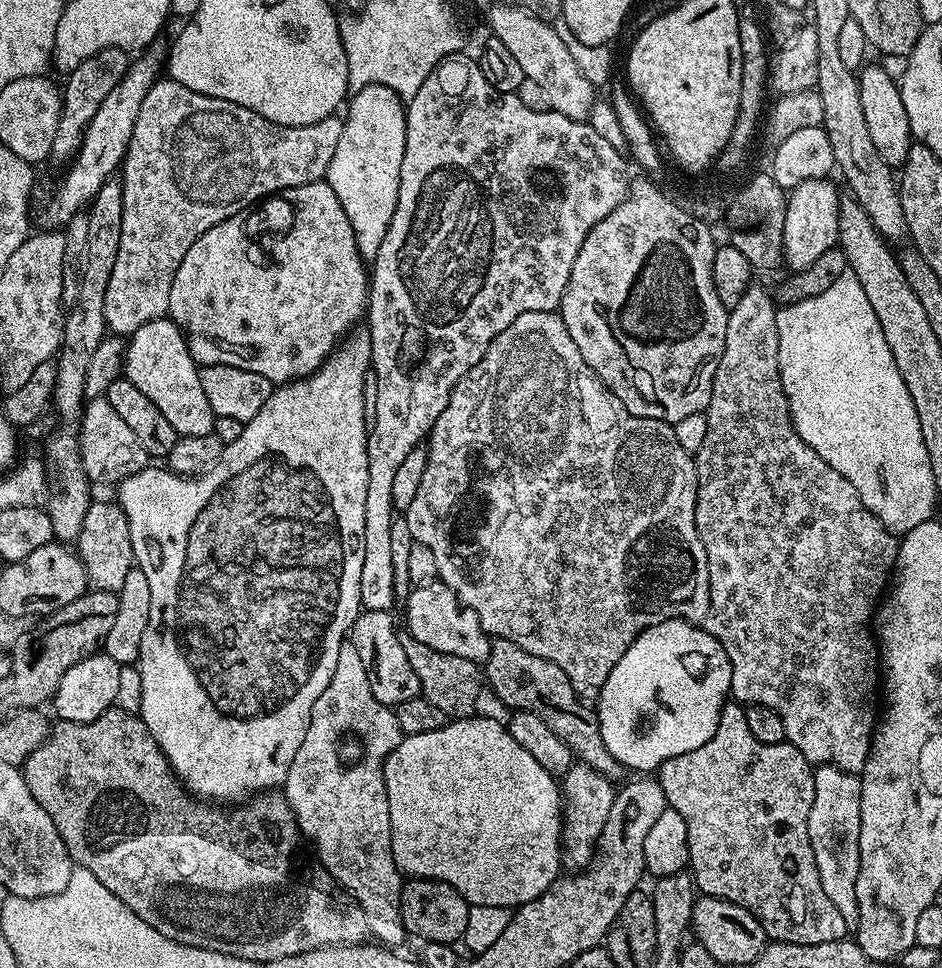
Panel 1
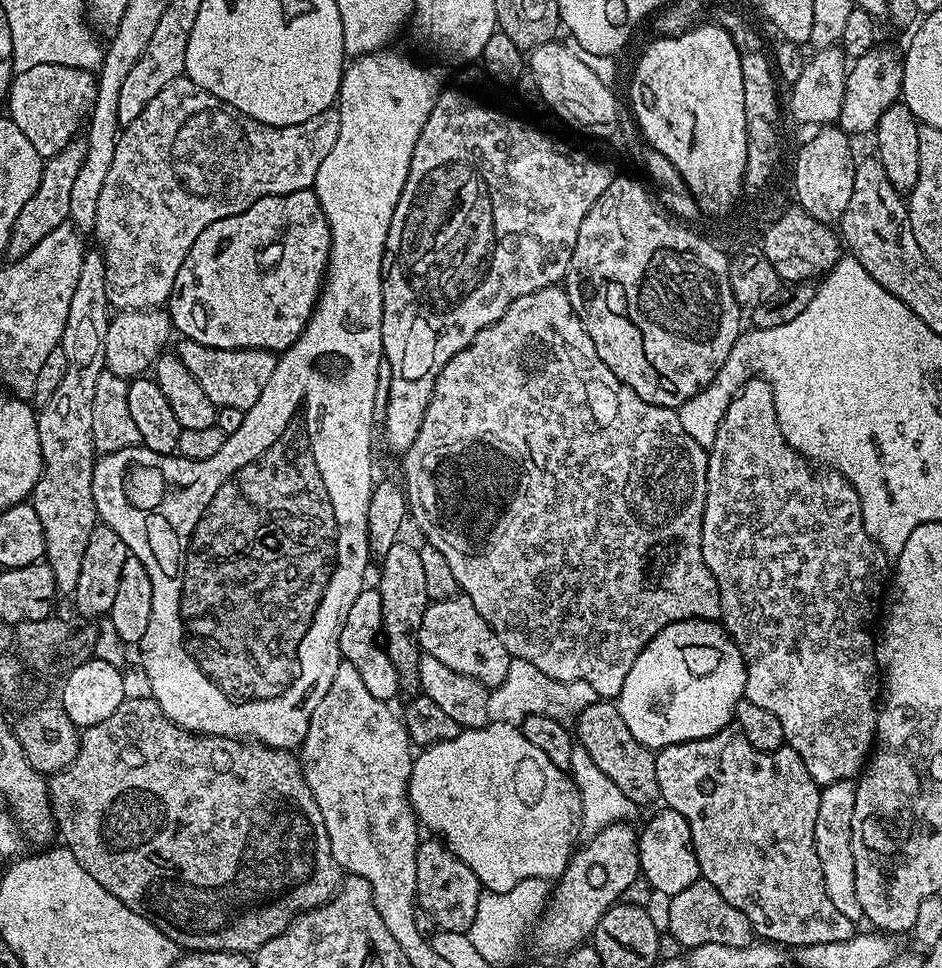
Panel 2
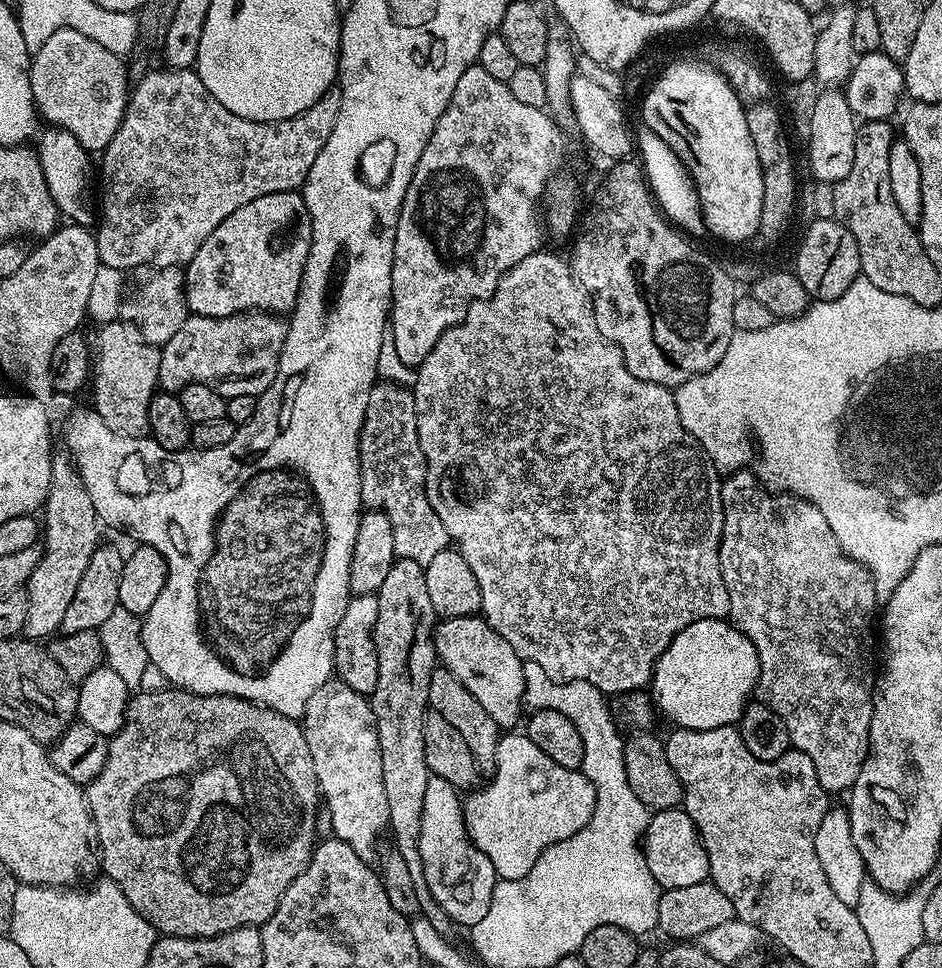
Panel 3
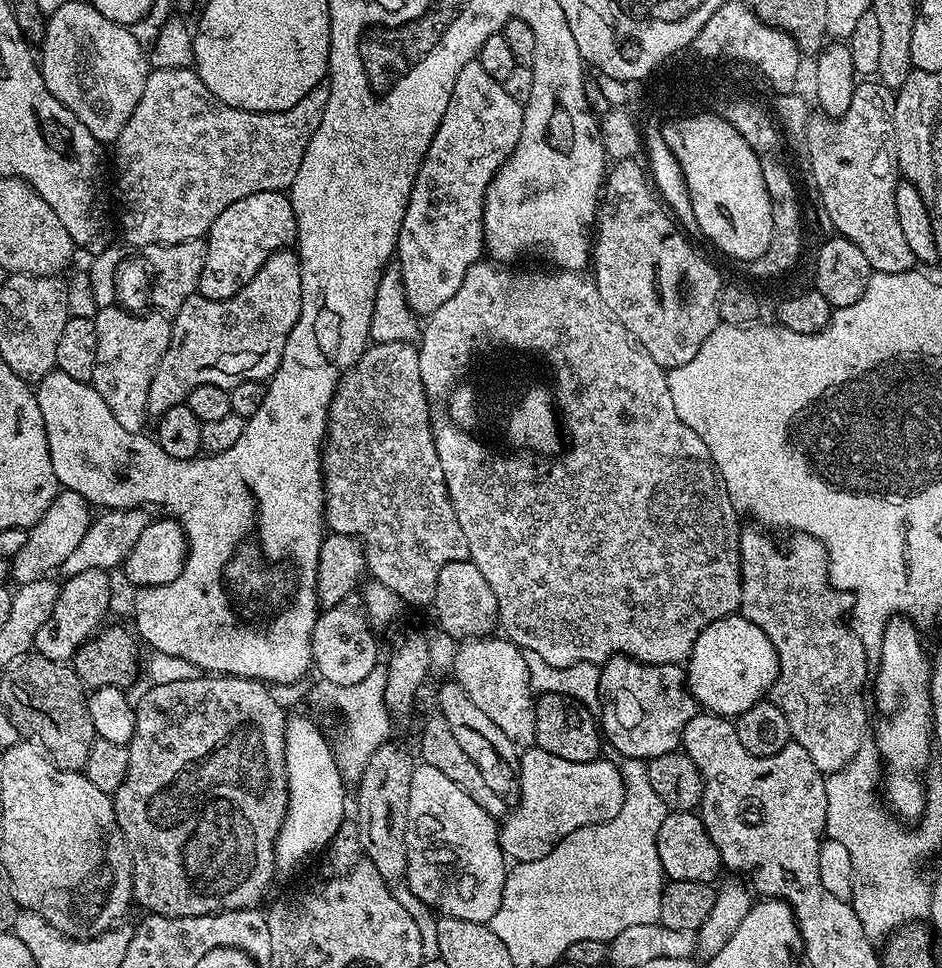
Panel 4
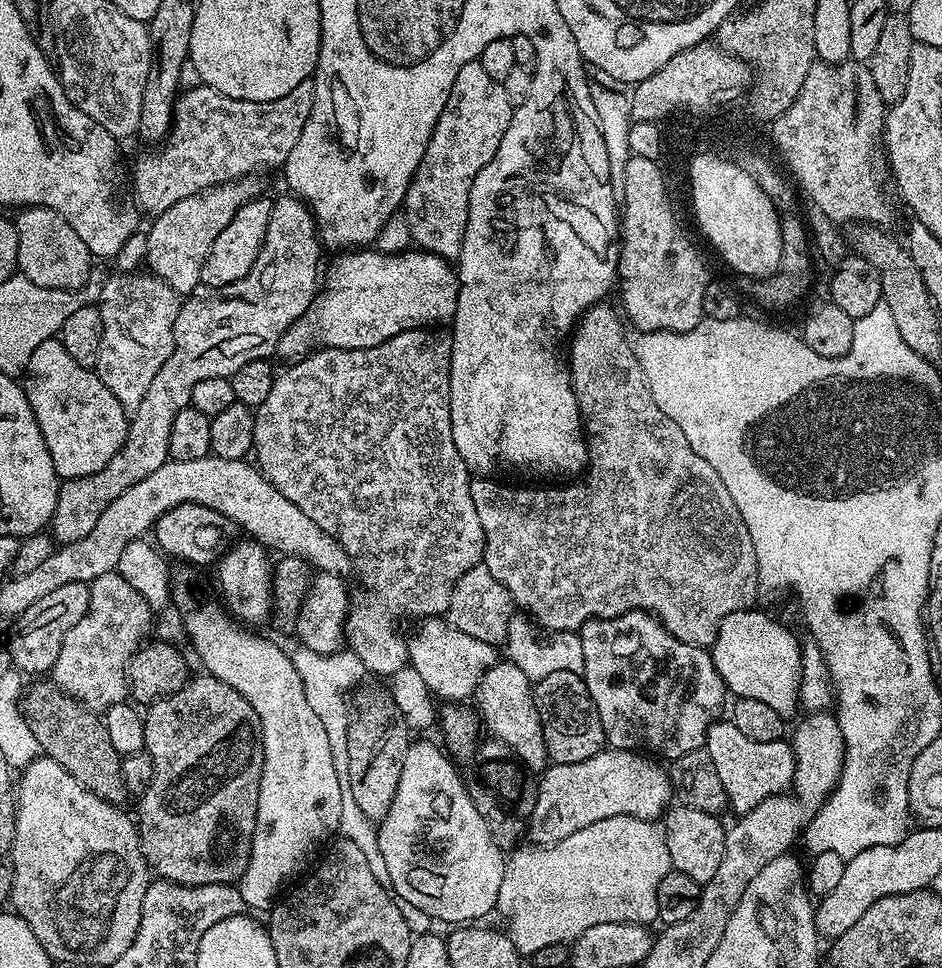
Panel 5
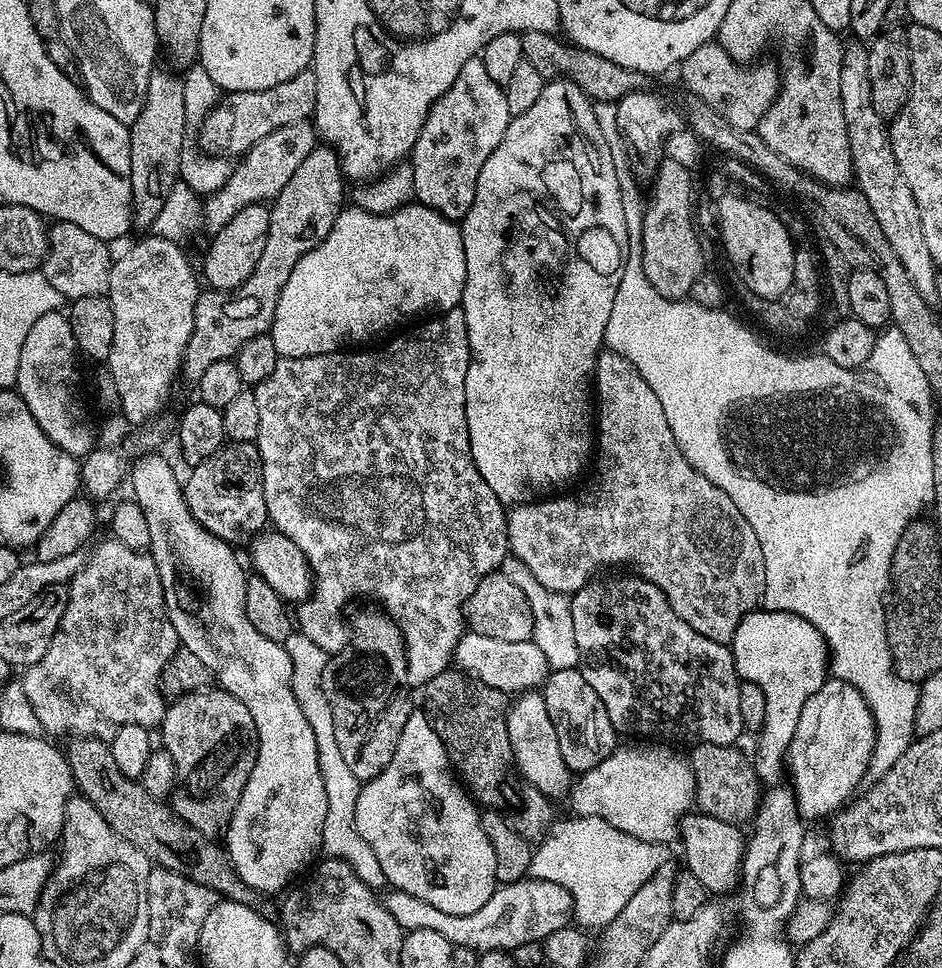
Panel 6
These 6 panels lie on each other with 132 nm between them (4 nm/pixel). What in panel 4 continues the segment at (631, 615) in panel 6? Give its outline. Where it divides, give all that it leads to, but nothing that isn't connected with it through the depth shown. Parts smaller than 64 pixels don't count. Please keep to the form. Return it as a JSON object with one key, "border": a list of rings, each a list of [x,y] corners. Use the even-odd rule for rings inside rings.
{"border":[[[617,654],[604,661],[599,672],[598,723],[614,751],[629,760],[647,762],[681,747],[686,722],[696,716],[698,705],[680,664],[641,664]]]}

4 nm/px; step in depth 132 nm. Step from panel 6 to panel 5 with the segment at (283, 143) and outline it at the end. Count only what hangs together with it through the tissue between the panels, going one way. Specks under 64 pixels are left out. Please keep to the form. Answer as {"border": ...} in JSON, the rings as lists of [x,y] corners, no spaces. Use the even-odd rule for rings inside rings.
{"border":[[[251,175],[225,184],[215,184],[205,192],[182,198],[182,202],[174,202],[174,206],[155,217],[148,228],[148,241],[144,244],[148,251],[147,267],[152,275],[162,278],[162,282],[181,294],[201,287],[202,266],[206,262],[206,254],[210,254],[210,246],[214,246],[214,238],[218,238],[222,230],[226,230],[230,218],[234,218],[234,214],[238,214],[238,210],[246,206],[246,202],[261,195],[260,184],[256,180],[259,179]]]}

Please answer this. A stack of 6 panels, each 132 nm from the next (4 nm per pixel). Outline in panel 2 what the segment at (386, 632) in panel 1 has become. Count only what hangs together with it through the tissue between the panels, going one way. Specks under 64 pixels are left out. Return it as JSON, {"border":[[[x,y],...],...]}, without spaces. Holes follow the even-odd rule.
{"border":[[[366,586],[354,598],[354,603],[350,605],[350,614],[346,614],[346,622],[342,626],[340,635],[340,655],[343,660],[350,662],[354,670],[358,670],[358,675],[362,677],[362,683],[366,685],[366,690],[374,694],[374,698],[385,702],[395,701],[396,692],[401,691],[400,675],[398,670],[394,670],[394,662],[386,654],[381,640],[382,626],[382,598],[380,589],[376,586]]]}

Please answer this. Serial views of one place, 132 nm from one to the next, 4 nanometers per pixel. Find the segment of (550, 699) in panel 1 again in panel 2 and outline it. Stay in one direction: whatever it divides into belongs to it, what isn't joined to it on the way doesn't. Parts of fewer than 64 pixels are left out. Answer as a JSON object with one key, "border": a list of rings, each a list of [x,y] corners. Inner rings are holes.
{"border":[[[597,699],[596,703],[586,706],[574,720],[574,736],[578,741],[579,747],[590,754],[590,758],[604,774],[626,794],[626,798],[632,800],[633,805],[648,804],[660,800],[658,790],[658,770],[656,769],[656,752],[653,749],[642,746],[626,730],[626,722],[622,722],[622,714],[616,709],[615,703],[607,699]]]}

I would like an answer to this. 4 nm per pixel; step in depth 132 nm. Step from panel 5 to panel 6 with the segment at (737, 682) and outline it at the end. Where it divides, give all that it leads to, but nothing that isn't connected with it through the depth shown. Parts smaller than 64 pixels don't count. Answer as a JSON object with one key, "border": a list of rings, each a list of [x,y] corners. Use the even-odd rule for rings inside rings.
{"border":[[[757,610],[746,614],[742,622],[738,622],[738,630],[734,630],[734,638],[730,645],[736,673],[741,681],[754,682],[766,694],[766,722],[758,733],[760,741],[756,744],[756,756],[754,763],[756,774],[765,785],[776,784],[786,772],[786,757],[788,747],[794,738],[794,732],[798,730],[798,718],[802,718],[802,706],[823,686],[830,672],[830,653],[828,643],[824,641],[824,635],[816,629],[806,618],[795,616],[789,612],[770,612]]]}

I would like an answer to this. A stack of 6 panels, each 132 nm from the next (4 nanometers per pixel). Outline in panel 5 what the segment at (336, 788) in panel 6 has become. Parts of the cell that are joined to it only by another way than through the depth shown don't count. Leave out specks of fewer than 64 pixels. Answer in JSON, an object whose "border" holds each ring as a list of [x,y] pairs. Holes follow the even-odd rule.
{"border":[[[303,646],[297,647],[297,649],[297,652],[291,653],[292,661],[298,670],[298,678],[302,678],[302,690],[306,690],[306,702],[310,702],[314,714],[318,714],[322,727],[326,729],[326,738],[330,741],[330,754],[334,754],[334,770],[338,770],[338,786],[342,786],[342,818],[338,829],[339,835],[345,840],[354,842],[354,846],[358,846],[358,850],[362,850],[374,878],[378,878],[378,882],[382,882],[384,888],[391,889],[390,873],[386,870],[382,850],[378,850],[377,825],[364,817],[362,810],[358,810],[358,802],[354,802],[354,794],[350,794],[350,782],[348,781],[350,704],[344,701],[343,692],[350,691],[363,676],[366,676],[365,666],[351,650],[341,650],[334,653],[333,656],[327,656]]]}

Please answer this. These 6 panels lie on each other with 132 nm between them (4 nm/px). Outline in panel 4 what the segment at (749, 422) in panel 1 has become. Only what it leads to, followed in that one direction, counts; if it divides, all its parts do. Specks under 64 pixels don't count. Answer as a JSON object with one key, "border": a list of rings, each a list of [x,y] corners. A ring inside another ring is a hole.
{"border":[[[745,527],[740,534],[742,602],[740,603],[739,615],[746,617],[750,622],[754,622],[754,626],[758,626],[758,630],[762,630],[762,634],[766,634],[766,638],[770,638],[770,646],[774,646],[774,650],[778,654],[778,674],[776,675],[776,681],[772,684],[770,699],[774,706],[778,706],[778,710],[782,710],[782,714],[786,714],[786,722],[790,722],[792,740],[798,746],[802,746],[802,750],[806,750],[806,754],[810,754],[810,762],[814,762],[814,766],[818,766],[820,772],[825,774],[840,772],[851,762],[854,754],[858,754],[861,744],[865,743],[866,740],[864,731],[867,728],[869,731],[870,728],[870,720],[868,724],[868,712],[864,709],[864,683],[867,680],[869,683],[870,680],[870,658],[866,654],[862,642],[856,637],[855,632],[853,632],[851,623],[846,619],[846,612],[844,616],[845,597],[842,595],[840,589],[832,586],[832,582],[828,578],[828,550],[824,547],[824,543],[810,534],[798,532],[787,537],[789,540],[785,548],[779,548],[768,537],[771,535],[763,527],[751,527]]]}

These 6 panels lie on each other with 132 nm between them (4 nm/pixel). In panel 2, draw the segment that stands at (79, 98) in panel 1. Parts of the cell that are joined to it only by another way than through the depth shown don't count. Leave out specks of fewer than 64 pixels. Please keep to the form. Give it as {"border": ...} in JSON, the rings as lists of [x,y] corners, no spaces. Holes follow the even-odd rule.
{"border":[[[77,138],[70,141],[62,150],[58,150],[58,154],[45,159],[42,178],[38,182],[38,190],[34,190],[34,194],[30,194],[30,202],[26,202],[26,206],[22,206],[22,214],[18,214],[12,227],[6,253],[9,261],[26,258],[26,254],[30,254],[30,250],[33,250],[46,234],[53,233],[62,223],[69,222],[70,194],[78,175],[78,169],[82,166],[82,162],[86,162],[87,146],[87,139]]]}

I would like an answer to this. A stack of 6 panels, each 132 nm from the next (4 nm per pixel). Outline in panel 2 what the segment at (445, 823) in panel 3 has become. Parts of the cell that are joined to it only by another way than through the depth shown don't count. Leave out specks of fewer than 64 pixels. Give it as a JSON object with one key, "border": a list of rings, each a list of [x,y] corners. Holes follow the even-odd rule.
{"border":[[[436,838],[428,840],[416,849],[418,858],[418,878],[416,879],[416,903],[426,910],[430,918],[434,918],[437,929],[443,931],[467,933],[474,922],[474,914],[478,914],[478,902],[482,895],[480,880],[448,849],[447,844]]]}

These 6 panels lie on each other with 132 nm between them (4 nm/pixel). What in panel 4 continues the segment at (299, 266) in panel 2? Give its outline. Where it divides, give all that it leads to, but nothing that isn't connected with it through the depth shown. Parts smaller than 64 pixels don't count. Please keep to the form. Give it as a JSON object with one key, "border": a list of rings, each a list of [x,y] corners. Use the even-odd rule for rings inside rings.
{"border":[[[259,192],[250,194],[250,198],[238,198],[238,202],[226,206],[226,210],[222,210],[222,214],[218,214],[210,226],[206,237],[206,266],[202,266],[199,295],[211,300],[230,299],[246,286],[246,282],[250,282],[250,278],[254,278],[254,274],[258,274],[258,270],[262,270],[270,254],[287,249],[295,243],[296,219],[292,201],[284,192]]]}

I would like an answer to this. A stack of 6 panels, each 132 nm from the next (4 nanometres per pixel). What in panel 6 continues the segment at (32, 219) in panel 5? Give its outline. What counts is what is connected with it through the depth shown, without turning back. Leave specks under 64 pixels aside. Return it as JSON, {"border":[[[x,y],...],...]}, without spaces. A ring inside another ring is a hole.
{"border":[[[55,221],[48,229],[48,253],[42,265],[46,282],[50,282],[50,286],[54,286],[60,297],[68,302],[78,298],[105,295],[114,256],[113,253],[108,253],[104,243],[101,237],[86,234],[82,226],[74,226],[74,222]]]}

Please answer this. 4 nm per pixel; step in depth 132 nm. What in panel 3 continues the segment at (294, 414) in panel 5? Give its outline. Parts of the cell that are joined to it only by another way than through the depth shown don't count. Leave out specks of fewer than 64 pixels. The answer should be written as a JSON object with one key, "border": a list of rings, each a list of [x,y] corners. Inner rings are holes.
{"border":[[[377,382],[370,390],[366,418],[360,431],[360,499],[368,510],[384,512],[394,526],[394,554],[401,560],[413,560],[425,565],[444,548],[449,547],[450,537],[442,518],[434,514],[430,498],[426,498],[426,462],[418,438],[418,422],[412,392],[407,387],[391,382]]]}

